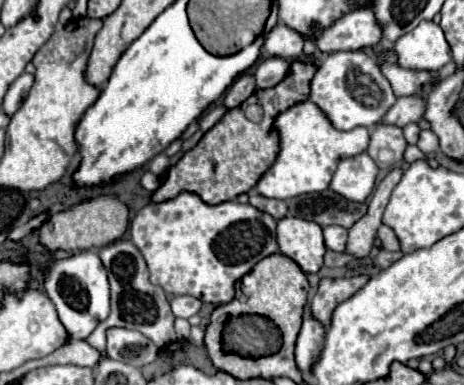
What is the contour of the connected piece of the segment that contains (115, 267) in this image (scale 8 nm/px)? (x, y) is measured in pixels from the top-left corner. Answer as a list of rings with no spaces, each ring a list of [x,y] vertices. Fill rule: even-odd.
[[[117,239],[111,245],[105,245],[99,249],[99,257],[109,273],[109,283],[111,283],[111,315],[99,323],[85,339],[91,347],[95,347],[101,355],[105,353],[105,329],[109,327],[127,327],[143,333],[147,339],[151,339],[157,347],[163,347],[171,341],[175,341],[175,329],[173,329],[173,313],[169,309],[169,301],[165,297],[165,291],[149,281],[149,271],[145,265],[145,259],[141,251],[133,245],[129,239]]]

